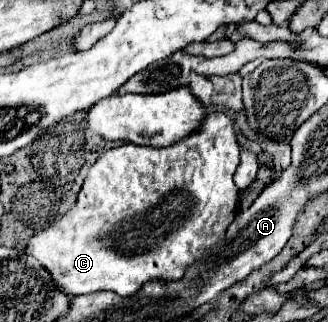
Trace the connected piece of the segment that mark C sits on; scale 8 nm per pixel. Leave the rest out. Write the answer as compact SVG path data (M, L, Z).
M209 113L197 131L169 147L153 149L123 143L107 149L89 169L73 209L57 223L33 235L27 253L33 255L51 273L57 287L69 295L95 291L133 295L153 279L177 281L205 251L225 237L229 223L235 219L239 189L233 183L233 175L239 163L241 145L233 121L225 113Z

